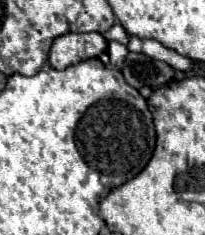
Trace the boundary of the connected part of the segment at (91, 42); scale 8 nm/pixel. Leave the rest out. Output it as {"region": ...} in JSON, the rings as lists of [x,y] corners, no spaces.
{"region":[[[68,32],[54,40],[54,44],[50,48],[48,62],[52,68],[64,70],[64,68],[78,64],[82,60],[100,56],[106,48],[108,48],[108,42],[98,32],[88,32],[88,34]]]}

